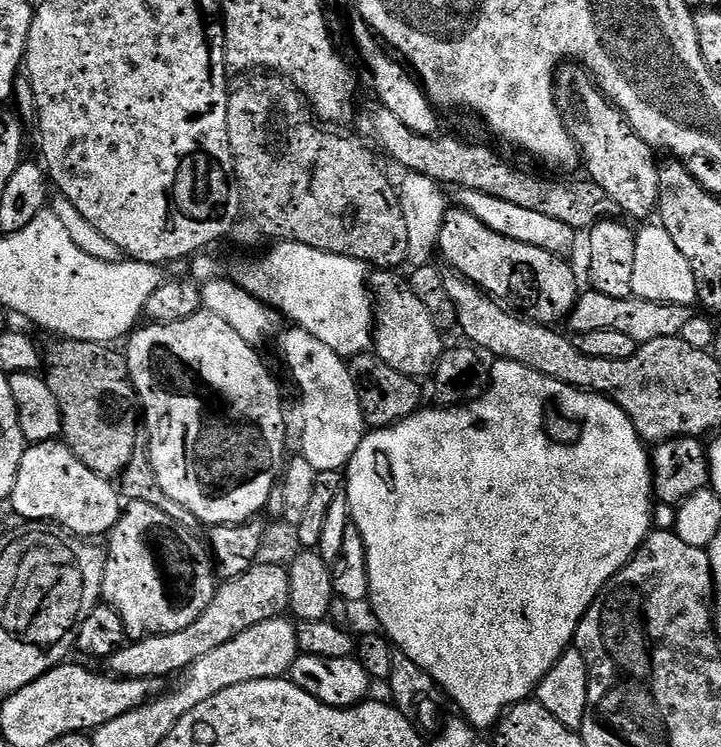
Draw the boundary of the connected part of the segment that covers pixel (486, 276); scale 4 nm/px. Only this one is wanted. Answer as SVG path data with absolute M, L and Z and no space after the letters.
M449 207L442 222L438 252L451 271L459 272L492 299L511 306L529 320L549 326L555 325L555 320L567 321L577 302L576 276L567 259L538 250L538 246L526 246L526 242L514 242L514 238L494 234L486 222L480 222L465 208Z

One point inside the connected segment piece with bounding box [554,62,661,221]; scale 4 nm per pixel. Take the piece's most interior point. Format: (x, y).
(621, 162)

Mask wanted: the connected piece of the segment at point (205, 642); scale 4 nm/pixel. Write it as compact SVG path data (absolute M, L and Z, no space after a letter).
M255 564L246 574L233 580L224 580L219 585L206 610L186 630L178 630L174 634L148 636L145 640L129 642L110 657L107 657L107 671L112 674L127 674L132 678L157 678L156 676L172 676L183 673L202 654L210 654L222 646L222 642L230 642L230 638L238 638L242 630L250 630L250 626L258 626L258 622L273 620L284 616L289 611L290 578L287 567L282 565Z

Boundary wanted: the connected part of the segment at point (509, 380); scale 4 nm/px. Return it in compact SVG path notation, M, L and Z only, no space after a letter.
M496 360L490 368L490 383L487 392L482 396L477 396L475 400L468 401L467 404L459 406L435 406L436 408L425 407L423 410L415 412L410 418L406 418L397 424L391 424L389 428L377 428L369 431L365 435L364 441L358 446L357 452L350 458L346 467L346 496L348 492L348 508L352 511L351 523L356 527L361 536L364 537L364 559L368 569L368 599L367 603L372 604L372 612L376 615L376 620L381 624L383 635L387 636L389 641L403 655L410 657L434 682L444 691L445 697L457 704L459 711L474 725L481 730L495 729L499 719L508 709L513 708L516 704L521 704L523 700L529 699L535 693L536 688L546 678L546 674L558 662L558 658L563 652L567 652L570 645L575 641L576 631L594 598L632 560L633 554L644 545L644 539L649 532L653 531L652 524L652 504L654 505L654 489L652 487L652 465L650 463L650 452L646 447L645 441L640 439L636 428L632 424L630 417L623 412L619 404L609 400L606 396L600 396L596 392L583 392L580 388L575 388L569 384L558 382L546 374L538 374L538 370L530 370L518 362L509 360Z

